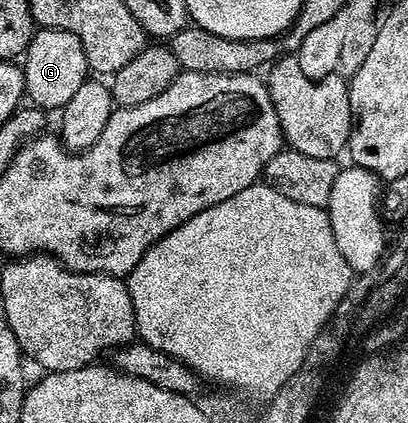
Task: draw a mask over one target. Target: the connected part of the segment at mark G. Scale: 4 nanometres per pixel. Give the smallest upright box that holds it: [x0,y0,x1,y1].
[23,28,91,111]

